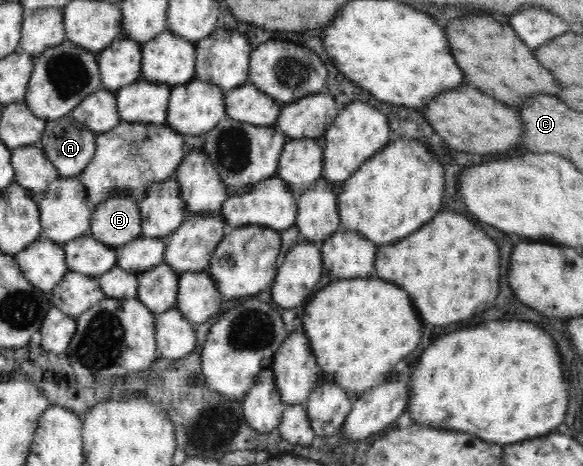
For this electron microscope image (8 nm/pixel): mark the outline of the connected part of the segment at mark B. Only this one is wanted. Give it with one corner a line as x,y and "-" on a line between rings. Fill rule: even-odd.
124,194
100,201
91,215
90,235
115,249
140,237
142,220
138,205
138,201

